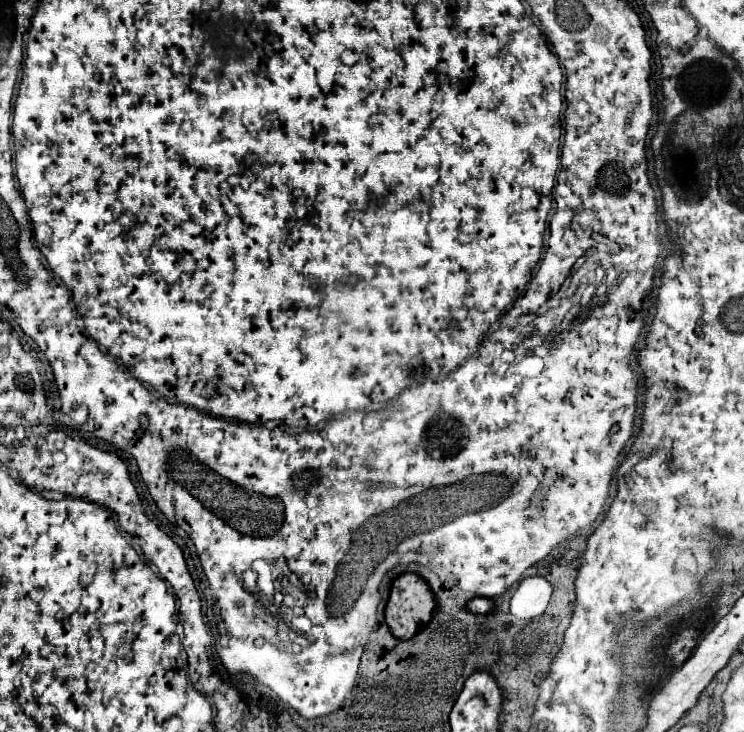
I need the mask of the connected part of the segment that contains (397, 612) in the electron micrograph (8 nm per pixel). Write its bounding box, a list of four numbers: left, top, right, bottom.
[385,572,435,640]

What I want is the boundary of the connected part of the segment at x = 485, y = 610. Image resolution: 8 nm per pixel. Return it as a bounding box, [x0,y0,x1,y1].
[467,596,495,614]

